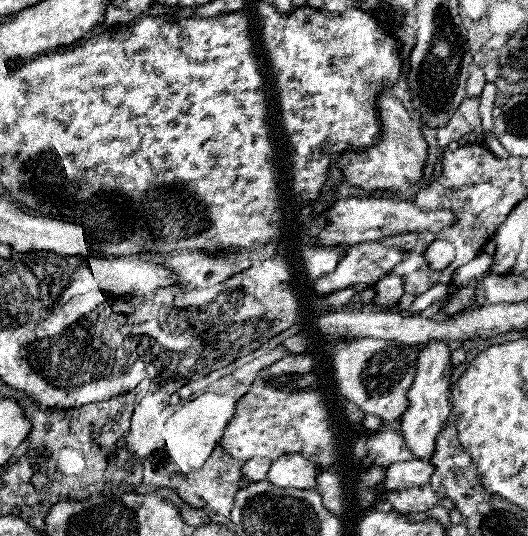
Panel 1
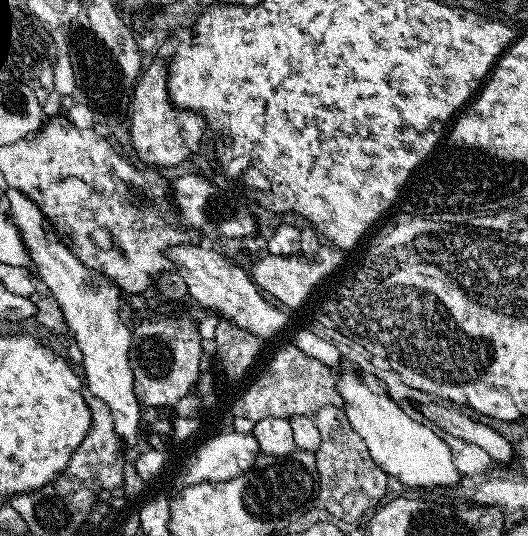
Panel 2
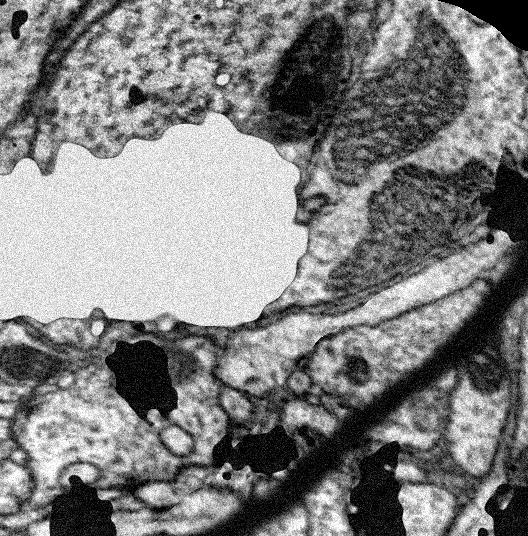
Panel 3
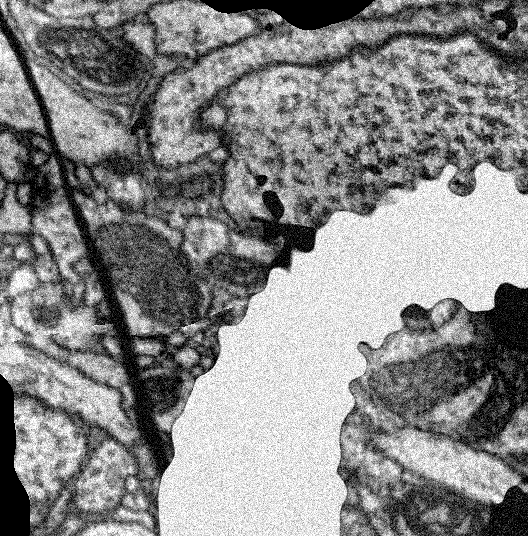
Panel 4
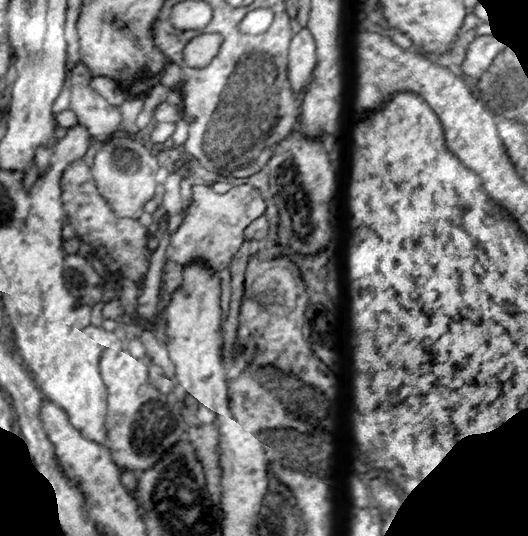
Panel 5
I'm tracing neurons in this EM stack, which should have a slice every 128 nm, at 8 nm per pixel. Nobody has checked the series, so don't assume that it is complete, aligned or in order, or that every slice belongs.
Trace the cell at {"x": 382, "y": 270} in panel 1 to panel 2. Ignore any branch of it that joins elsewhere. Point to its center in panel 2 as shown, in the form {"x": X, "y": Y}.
{"x": 221, "y": 287}

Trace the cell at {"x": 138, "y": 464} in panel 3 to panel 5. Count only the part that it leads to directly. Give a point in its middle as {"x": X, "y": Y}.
{"x": 241, "y": 108}

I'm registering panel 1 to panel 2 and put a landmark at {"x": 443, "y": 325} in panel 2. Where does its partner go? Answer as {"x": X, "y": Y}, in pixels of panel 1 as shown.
{"x": 86, "y": 339}

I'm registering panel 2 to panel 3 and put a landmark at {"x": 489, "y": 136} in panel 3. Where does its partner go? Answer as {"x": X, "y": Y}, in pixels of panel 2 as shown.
{"x": 507, "y": 357}

